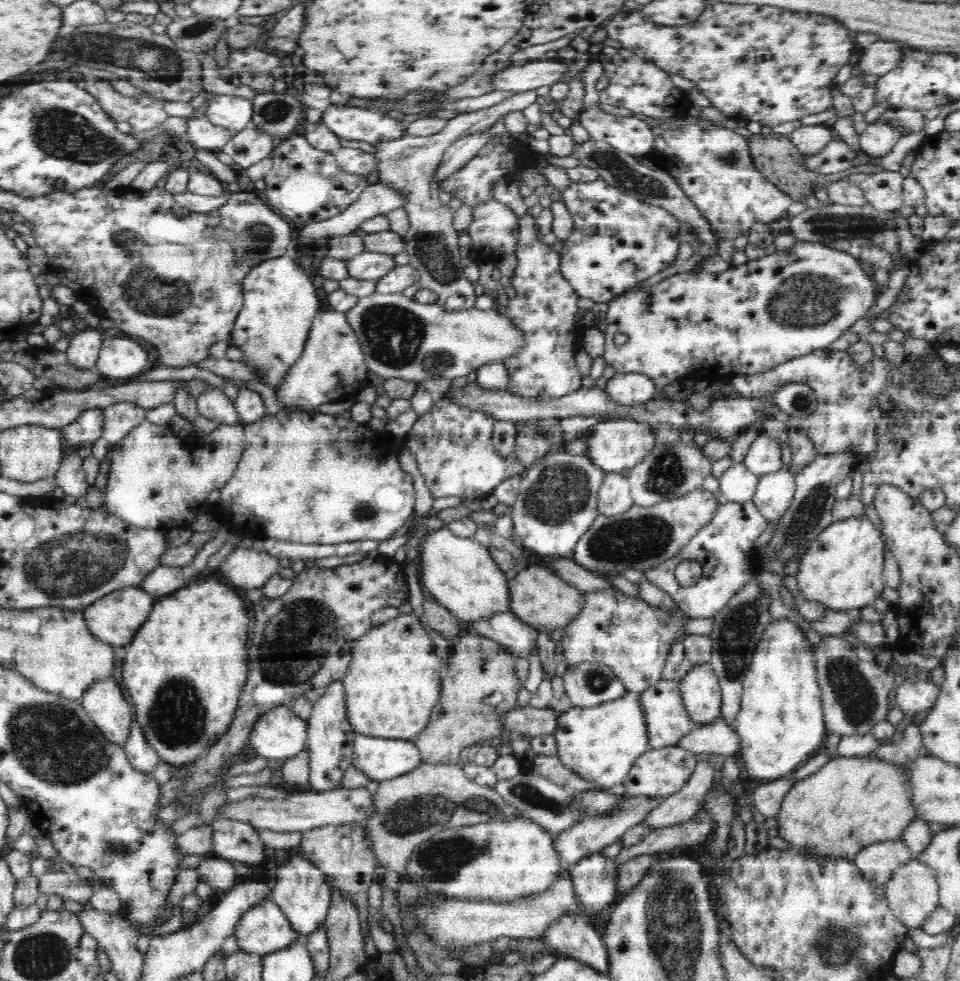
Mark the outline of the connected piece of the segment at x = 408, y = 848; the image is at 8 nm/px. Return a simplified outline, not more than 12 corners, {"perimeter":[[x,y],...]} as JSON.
{"perimeter":[[458,763],[376,785],[364,824],[404,873],[441,830],[523,816]]}

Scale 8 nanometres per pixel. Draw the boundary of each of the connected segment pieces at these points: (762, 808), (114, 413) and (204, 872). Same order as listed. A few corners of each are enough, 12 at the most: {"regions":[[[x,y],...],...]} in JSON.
{"regions":[[[786,776],[756,788],[752,800],[766,819],[777,817],[794,783]],[[131,402],[103,409],[101,436],[110,449],[144,422],[146,409]],[[205,858],[194,869],[222,894],[241,881],[231,862]]]}

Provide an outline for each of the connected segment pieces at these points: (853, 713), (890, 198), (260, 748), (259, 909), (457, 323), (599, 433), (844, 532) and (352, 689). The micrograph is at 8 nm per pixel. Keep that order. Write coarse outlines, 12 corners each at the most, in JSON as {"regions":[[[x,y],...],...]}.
{"regions":[[[840,635],[812,655],[826,731],[842,738],[887,720],[897,680]],[[885,170],[846,177],[880,212],[903,204],[902,175]],[[289,705],[265,712],[249,744],[266,759],[307,748],[307,722]],[[255,904],[234,929],[238,948],[264,957],[298,940],[280,907]],[[375,291],[345,316],[370,374],[418,383],[504,363],[524,332]],[[599,420],[586,456],[605,472],[630,470],[656,444],[652,427]],[[832,522],[802,554],[799,598],[873,606],[887,587],[883,533]],[[412,613],[353,645],[354,733],[411,741],[446,661]]]}

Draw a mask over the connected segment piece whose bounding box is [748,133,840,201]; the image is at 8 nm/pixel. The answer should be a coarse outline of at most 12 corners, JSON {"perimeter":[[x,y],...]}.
{"perimeter":[[753,134],[762,176],[794,201],[840,180],[812,172],[788,135]]}

